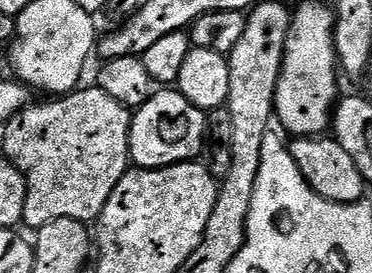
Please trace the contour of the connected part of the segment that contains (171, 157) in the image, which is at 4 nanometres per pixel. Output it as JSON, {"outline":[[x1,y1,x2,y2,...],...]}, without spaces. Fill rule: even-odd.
{"outline":[[162,89,155,92,155,95,131,116,131,162,137,168,144,169,162,168,177,162,195,160,203,152,206,143,206,120,205,112,192,105,181,91]]}

